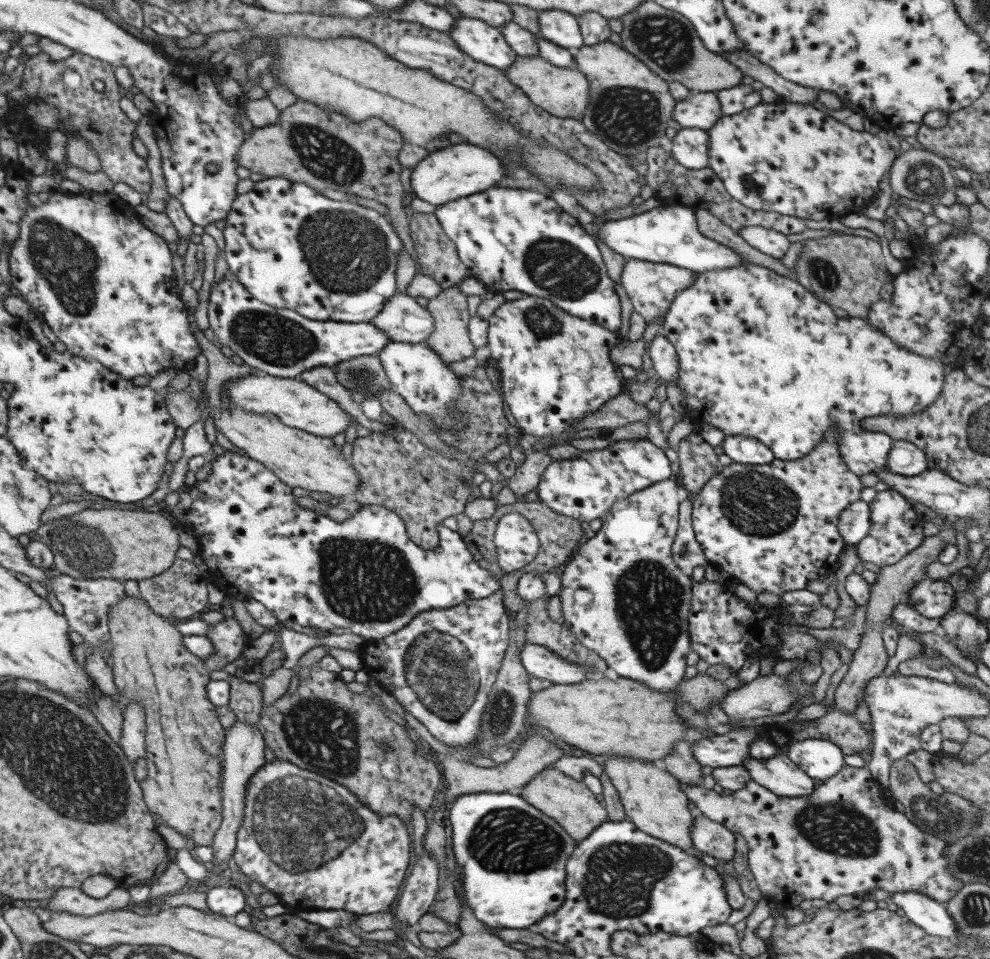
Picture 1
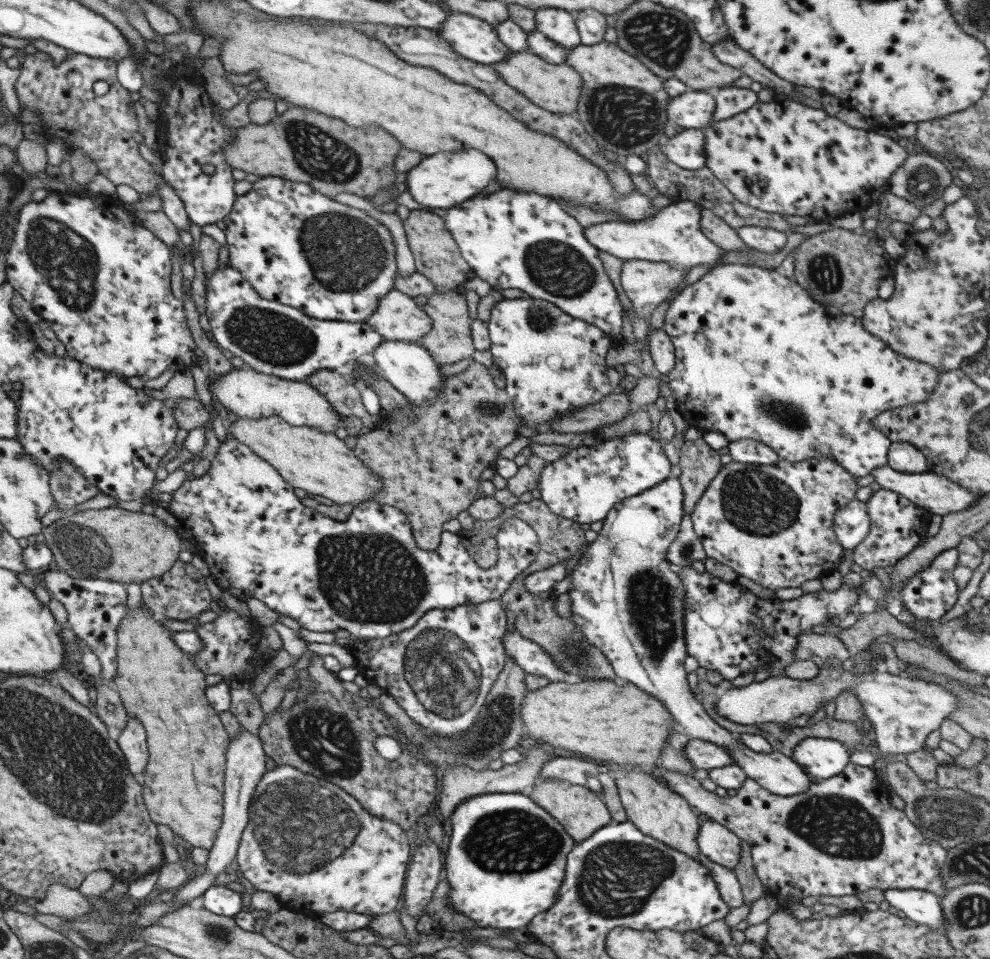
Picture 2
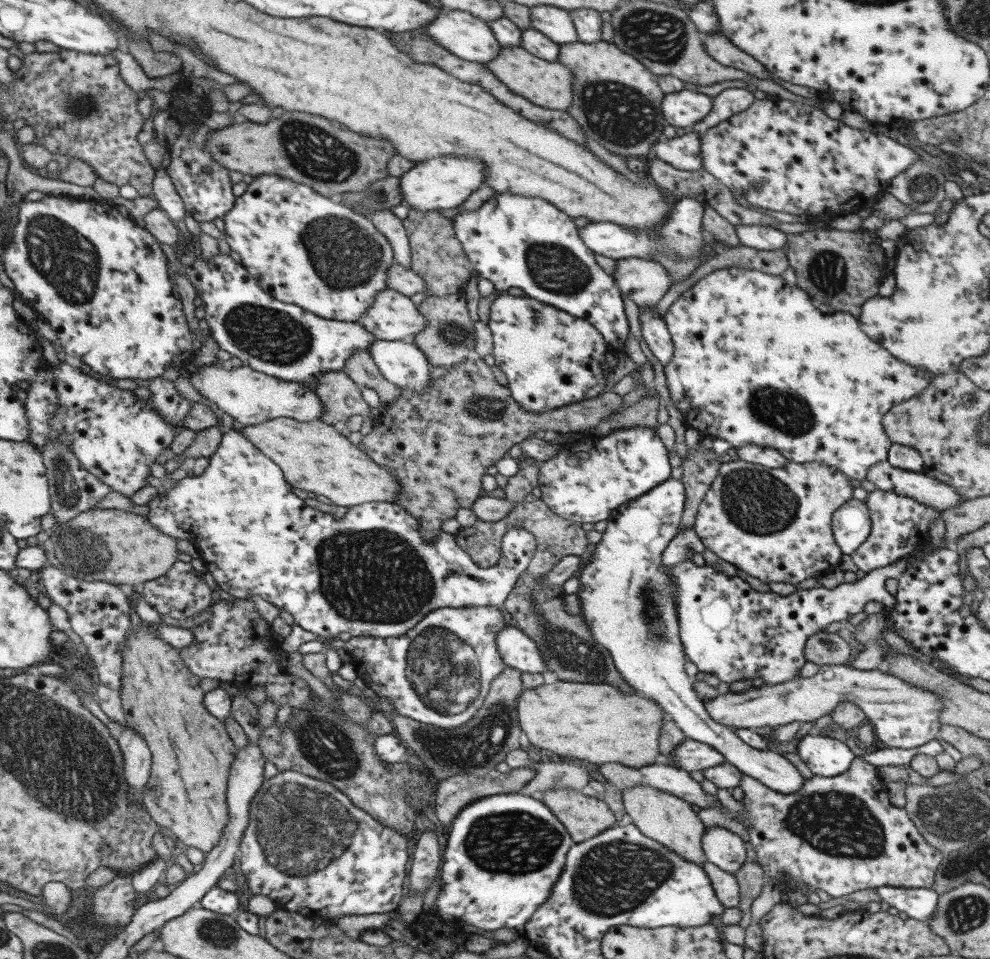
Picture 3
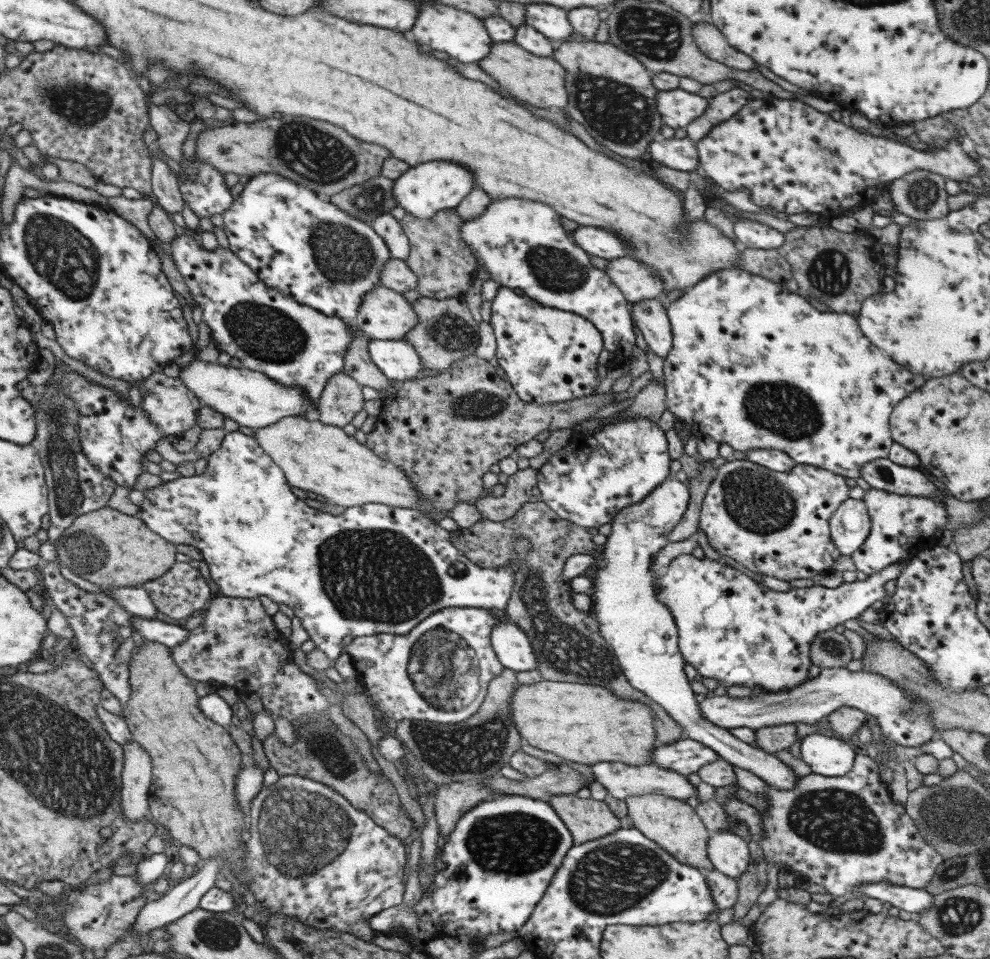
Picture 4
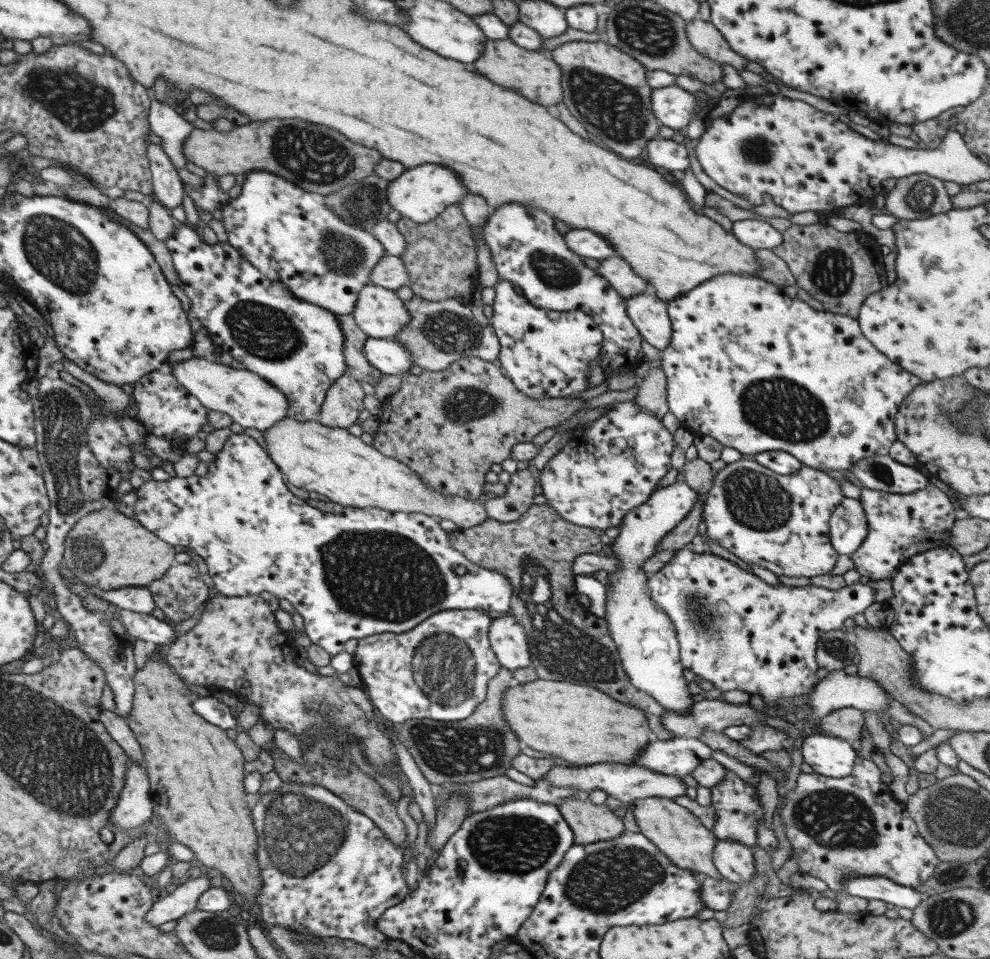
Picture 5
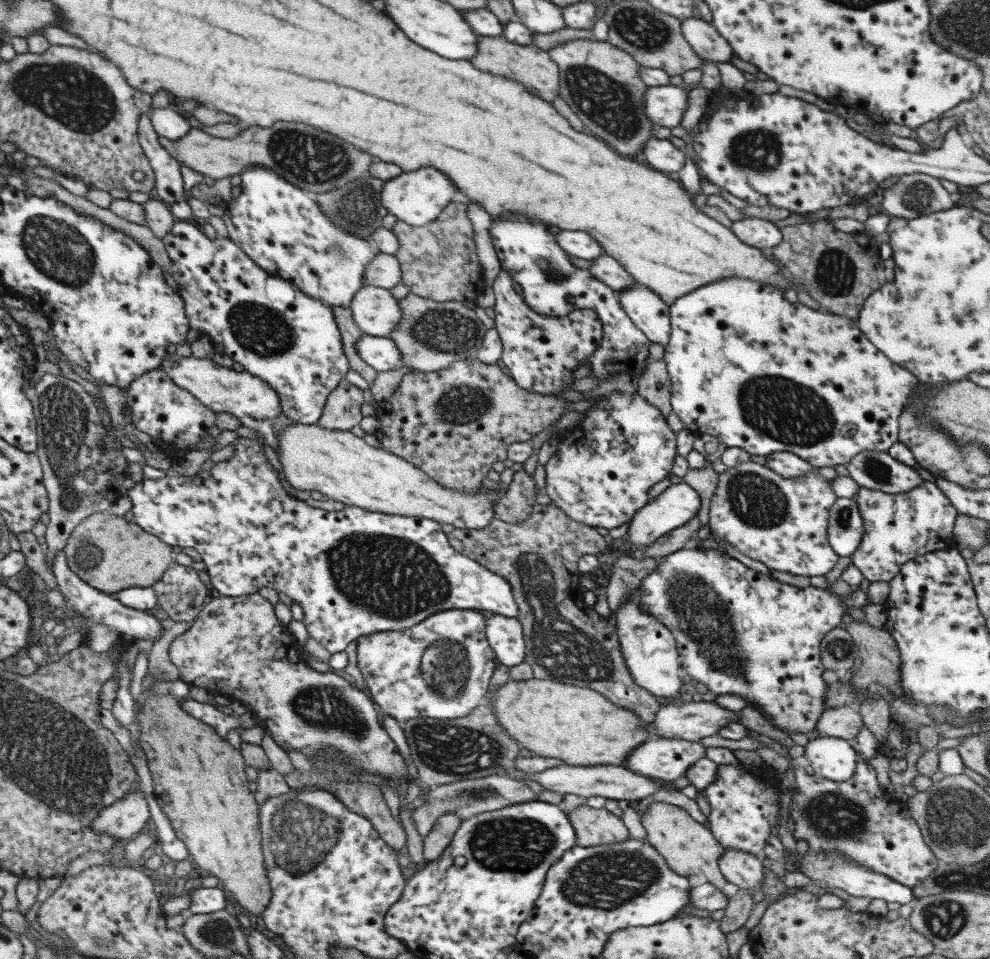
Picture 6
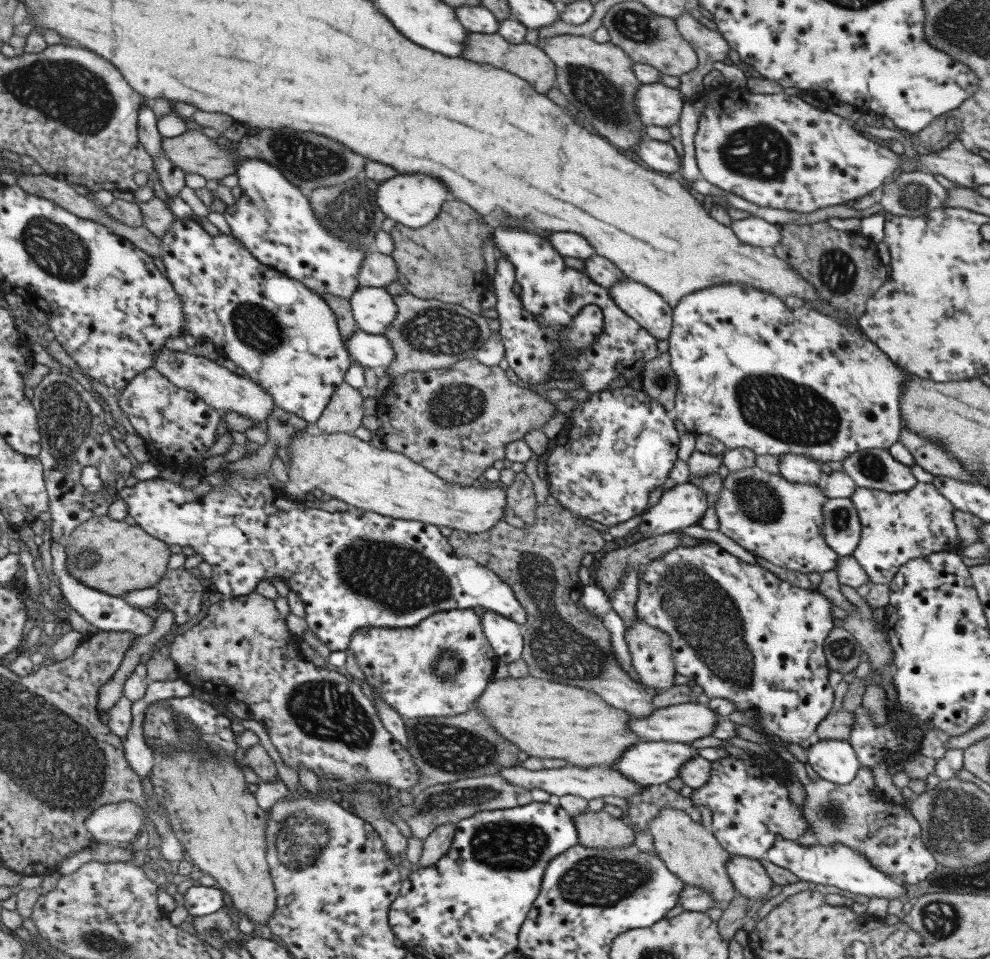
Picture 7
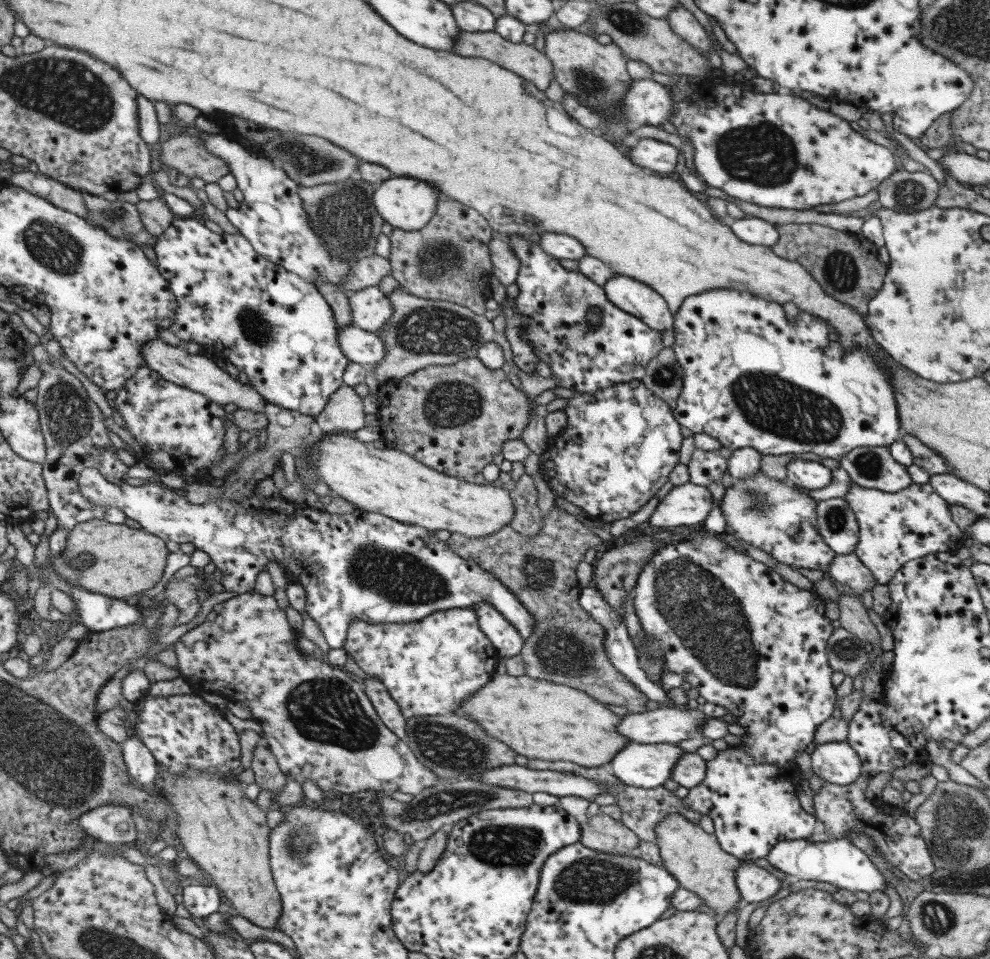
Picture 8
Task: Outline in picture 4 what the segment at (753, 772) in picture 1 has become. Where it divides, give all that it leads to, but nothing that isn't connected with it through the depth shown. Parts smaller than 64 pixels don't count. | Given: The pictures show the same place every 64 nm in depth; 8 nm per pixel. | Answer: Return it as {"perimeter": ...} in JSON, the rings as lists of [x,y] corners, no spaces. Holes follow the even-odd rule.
{"perimeter":[[[667,479],[642,502],[623,508],[612,519],[611,534],[597,553],[598,565],[587,574],[594,584],[590,614],[595,616],[602,638],[613,648],[618,666],[628,682],[658,703],[692,740],[708,746],[730,764],[753,772],[776,790],[794,790],[798,776],[776,757],[776,753],[760,750],[740,740],[729,729],[720,728],[701,715],[696,693],[684,673],[685,661],[679,650],[674,617],[670,609],[658,601],[658,579],[650,571],[650,566],[658,552],[669,544],[667,538],[682,520],[690,497],[686,482]]]}

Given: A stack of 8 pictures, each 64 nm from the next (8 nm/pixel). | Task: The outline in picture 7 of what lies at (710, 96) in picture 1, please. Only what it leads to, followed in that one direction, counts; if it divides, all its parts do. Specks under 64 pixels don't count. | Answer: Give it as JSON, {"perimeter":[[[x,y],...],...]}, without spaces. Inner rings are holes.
{"perimeter":[[[641,84],[636,95],[636,111],[645,126],[669,127],[679,122],[685,100],[678,88]]]}

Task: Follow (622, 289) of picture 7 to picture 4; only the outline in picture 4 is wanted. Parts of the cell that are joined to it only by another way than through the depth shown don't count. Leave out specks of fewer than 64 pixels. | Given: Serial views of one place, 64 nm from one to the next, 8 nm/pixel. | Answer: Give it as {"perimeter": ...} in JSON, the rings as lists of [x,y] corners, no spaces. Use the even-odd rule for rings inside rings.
{"perimeter":[[[663,298],[633,303],[632,319],[641,330],[649,350],[666,357],[672,348],[673,332]]]}

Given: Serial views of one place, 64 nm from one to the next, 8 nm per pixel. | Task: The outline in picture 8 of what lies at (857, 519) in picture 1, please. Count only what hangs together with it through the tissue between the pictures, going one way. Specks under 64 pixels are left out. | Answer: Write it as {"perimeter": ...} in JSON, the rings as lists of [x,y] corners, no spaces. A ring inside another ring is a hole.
{"perimeter":[[[843,498],[817,502],[818,533],[836,554],[855,553],[859,525],[856,516]]]}

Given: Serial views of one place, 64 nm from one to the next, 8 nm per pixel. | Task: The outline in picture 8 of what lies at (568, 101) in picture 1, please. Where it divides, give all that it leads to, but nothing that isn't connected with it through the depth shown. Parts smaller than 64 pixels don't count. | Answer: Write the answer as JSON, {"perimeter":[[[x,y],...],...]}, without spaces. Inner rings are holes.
{"perimeter":[[[461,30],[459,34],[460,36],[458,36],[456,44],[454,44],[454,53],[456,55],[466,58],[490,60],[490,62],[498,64],[498,67],[514,72],[517,76],[534,84],[541,91],[545,91],[552,84],[552,80],[554,80],[552,63],[550,63],[545,54],[538,52],[534,46],[528,46],[523,42],[514,44],[502,38],[495,30],[488,32],[468,32]]]}

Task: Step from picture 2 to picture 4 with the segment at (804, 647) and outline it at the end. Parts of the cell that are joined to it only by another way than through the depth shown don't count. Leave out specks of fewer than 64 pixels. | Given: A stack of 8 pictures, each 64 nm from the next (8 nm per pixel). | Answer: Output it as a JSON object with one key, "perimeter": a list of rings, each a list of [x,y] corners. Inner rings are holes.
{"perimeter":[[[835,630],[821,632],[810,646],[810,660],[820,668],[846,668],[853,660],[850,642]]]}

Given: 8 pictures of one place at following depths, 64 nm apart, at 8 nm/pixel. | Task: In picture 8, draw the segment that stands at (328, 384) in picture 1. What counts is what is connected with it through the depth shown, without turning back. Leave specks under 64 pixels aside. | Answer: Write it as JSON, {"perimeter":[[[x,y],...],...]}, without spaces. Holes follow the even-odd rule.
{"perimeter":[[[342,383],[332,393],[326,406],[317,414],[315,421],[324,433],[338,434],[364,428],[362,398],[353,387]]]}

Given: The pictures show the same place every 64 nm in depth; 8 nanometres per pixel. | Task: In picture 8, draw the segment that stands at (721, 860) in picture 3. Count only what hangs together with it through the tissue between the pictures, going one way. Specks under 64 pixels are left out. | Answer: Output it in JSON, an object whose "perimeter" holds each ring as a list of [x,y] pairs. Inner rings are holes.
{"perimeter":[[[741,861],[743,864],[737,868],[736,884],[744,903],[762,902],[762,900],[768,900],[768,898],[772,898],[772,896],[780,890],[781,882],[774,873],[771,873],[767,868],[753,864],[753,861]]]}

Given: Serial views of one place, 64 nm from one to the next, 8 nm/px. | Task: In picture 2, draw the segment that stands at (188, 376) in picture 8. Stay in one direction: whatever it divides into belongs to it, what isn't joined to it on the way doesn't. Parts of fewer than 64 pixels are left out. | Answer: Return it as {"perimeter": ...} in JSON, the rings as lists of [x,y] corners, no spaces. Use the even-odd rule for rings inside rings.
{"perimeter":[[[232,369],[226,374],[220,375],[217,379],[209,382],[209,392],[217,397],[218,402],[228,411],[233,412],[239,418],[262,418],[278,416],[283,418],[292,426],[314,427],[322,432],[334,432],[342,425],[342,416],[334,410],[334,407],[324,394],[320,394],[316,388],[306,381],[286,380],[274,375],[267,375],[256,372],[252,369]]]}

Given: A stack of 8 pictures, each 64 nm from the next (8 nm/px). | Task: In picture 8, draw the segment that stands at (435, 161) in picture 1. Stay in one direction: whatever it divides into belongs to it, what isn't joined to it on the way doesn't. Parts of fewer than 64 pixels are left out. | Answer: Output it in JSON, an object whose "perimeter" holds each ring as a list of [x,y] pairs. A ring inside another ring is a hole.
{"perimeter":[[[406,176],[391,177],[377,184],[373,192],[373,204],[378,214],[393,228],[400,230],[420,230],[424,228],[436,212],[436,203],[442,198],[439,192],[426,183]]]}

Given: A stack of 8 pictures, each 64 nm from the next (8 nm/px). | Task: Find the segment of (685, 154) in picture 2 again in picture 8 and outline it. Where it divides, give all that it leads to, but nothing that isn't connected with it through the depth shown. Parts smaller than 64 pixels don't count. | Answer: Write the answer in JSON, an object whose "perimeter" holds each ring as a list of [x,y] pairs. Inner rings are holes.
{"perimeter":[[[642,138],[628,152],[629,159],[638,167],[660,176],[674,175],[678,164],[678,149],[652,138]]]}

